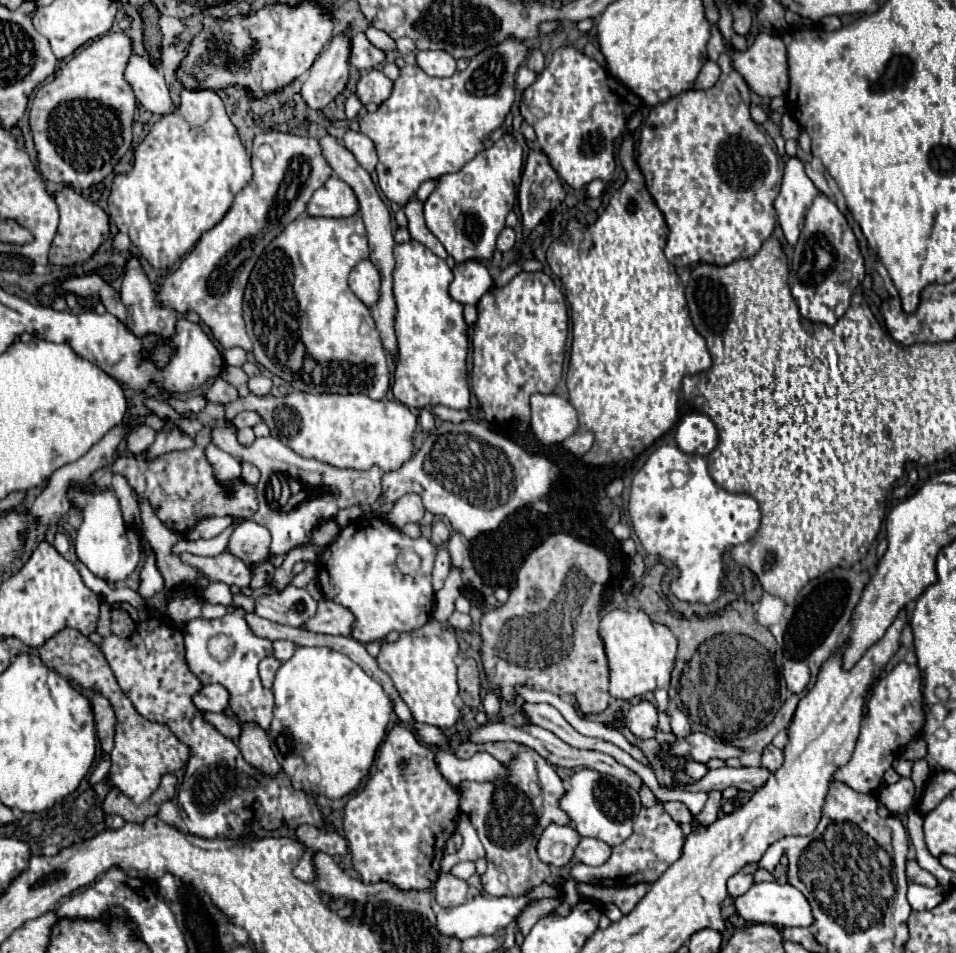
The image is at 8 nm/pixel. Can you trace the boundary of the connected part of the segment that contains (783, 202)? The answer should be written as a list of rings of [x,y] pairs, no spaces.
[[[787,156],[783,184],[781,184],[779,196],[775,200],[775,210],[777,210],[779,224],[781,224],[789,244],[797,242],[803,222],[805,222],[805,212],[809,210],[809,206],[817,194],[819,194],[819,190],[805,174],[803,162],[799,158]]]

